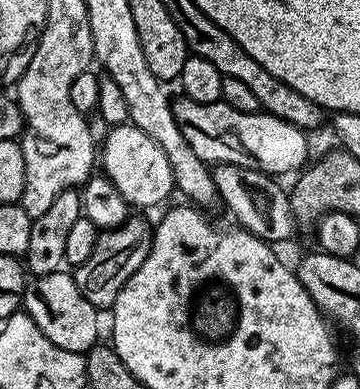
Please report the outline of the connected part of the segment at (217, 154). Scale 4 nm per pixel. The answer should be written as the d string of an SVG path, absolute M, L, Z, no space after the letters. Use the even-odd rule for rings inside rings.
M184 97L174 98L172 104L175 125L179 125L187 145L191 145L191 150L204 163L247 166L272 177L282 177L288 171L300 172L310 158L310 136L295 125L274 115L267 115L262 110L240 111L231 109L231 105L224 101L200 103Z

